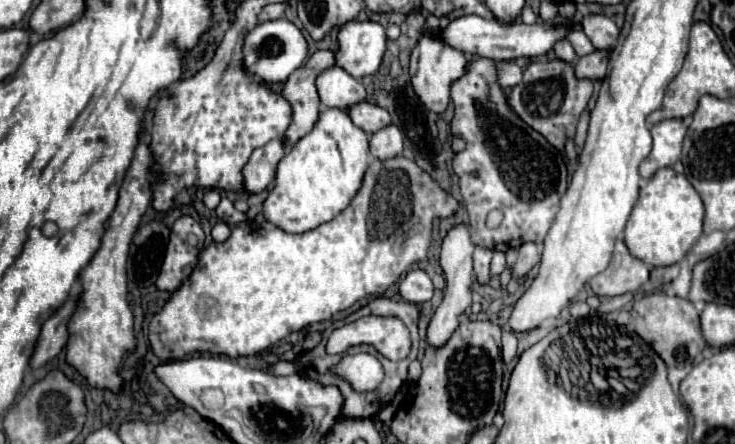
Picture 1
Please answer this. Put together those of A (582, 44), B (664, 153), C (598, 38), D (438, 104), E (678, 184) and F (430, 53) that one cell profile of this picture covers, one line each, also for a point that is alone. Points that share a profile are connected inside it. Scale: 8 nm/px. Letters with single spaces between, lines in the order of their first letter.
A
B
C
D F
E

